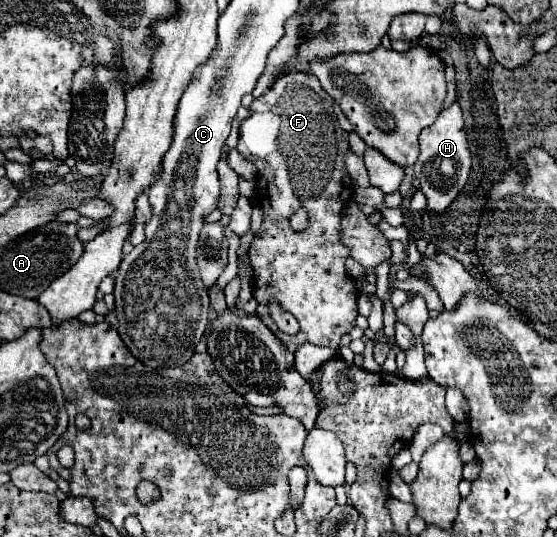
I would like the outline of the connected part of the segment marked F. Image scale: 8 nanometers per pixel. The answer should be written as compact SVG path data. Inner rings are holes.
M310 73L276 79L276 83L252 103L250 111L254 109L274 113L276 119L274 127L246 127L250 133L238 139L238 153L260 171L256 199L264 211L264 221L248 249L254 269L252 297L258 301L256 315L292 353L300 343L338 349L340 337L356 325L358 317L358 291L344 267L350 249L340 239L342 209L354 193L352 179L344 167L348 133L340 129L332 113L332 97ZM298 207L308 211L308 227L304 231L290 227L290 217ZM270 297L278 299L282 311L296 317L300 323L296 335L286 335L274 327L266 307Z

